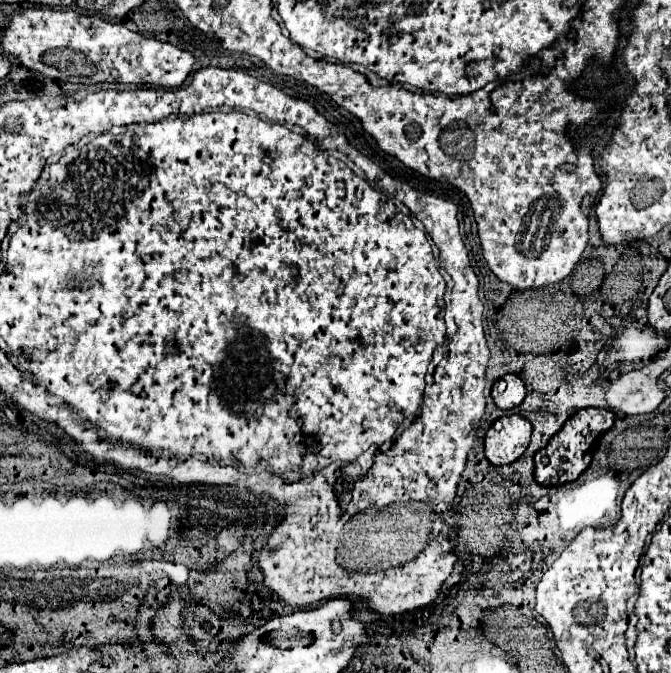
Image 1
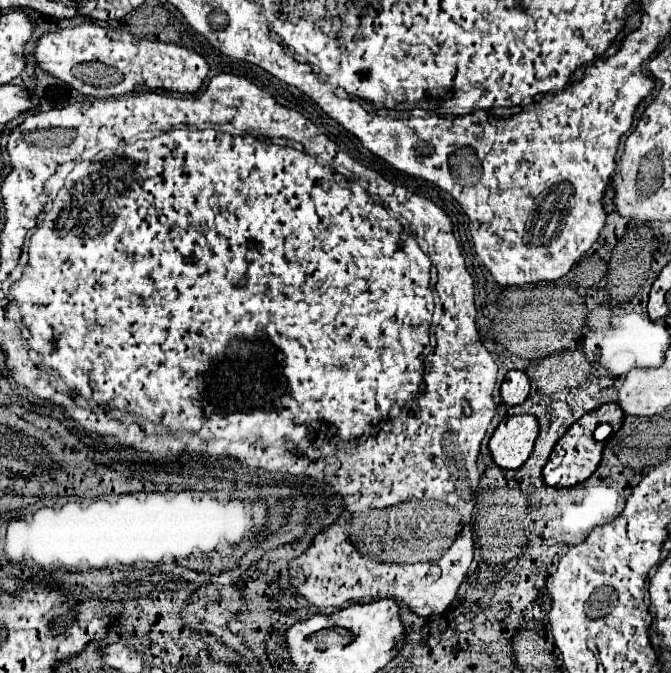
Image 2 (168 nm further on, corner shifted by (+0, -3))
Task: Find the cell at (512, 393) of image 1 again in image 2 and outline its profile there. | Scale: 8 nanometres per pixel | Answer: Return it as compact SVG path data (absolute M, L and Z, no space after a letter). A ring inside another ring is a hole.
M509 371L501 385L501 397L507 405L521 405L529 395L531 383L523 371Z

